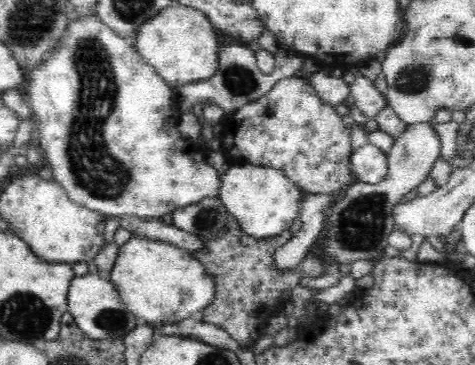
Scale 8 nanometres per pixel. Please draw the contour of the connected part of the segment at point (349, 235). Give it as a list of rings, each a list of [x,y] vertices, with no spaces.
[[[434,122],[417,123],[408,126],[402,136],[395,139],[394,145],[387,156],[388,176],[380,184],[367,184],[354,181],[352,186],[344,189],[344,196],[335,200],[326,216],[326,228],[320,234],[320,254],[326,260],[338,260],[340,264],[348,264],[360,258],[380,258],[382,250],[388,246],[388,236],[395,229],[392,208],[403,202],[404,194],[418,189],[418,186],[429,178],[435,162],[441,156],[441,138],[439,138]]]

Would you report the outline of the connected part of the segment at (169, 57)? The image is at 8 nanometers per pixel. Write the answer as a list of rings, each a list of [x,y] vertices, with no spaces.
[[[171,4],[136,28],[131,39],[146,63],[173,89],[210,78],[218,68],[220,40],[204,12],[188,5]]]

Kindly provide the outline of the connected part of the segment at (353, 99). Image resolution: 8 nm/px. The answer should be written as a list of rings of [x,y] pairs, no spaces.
[[[357,77],[350,83],[350,103],[369,120],[376,120],[378,113],[387,107],[387,102],[376,89],[376,85],[366,77]]]

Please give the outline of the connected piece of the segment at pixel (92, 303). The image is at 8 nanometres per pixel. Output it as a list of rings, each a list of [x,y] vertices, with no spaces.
[[[88,273],[85,276],[74,277],[71,280],[69,291],[67,292],[67,306],[69,314],[73,316],[75,326],[80,328],[80,332],[88,338],[96,340],[123,337],[136,328],[141,321],[121,302],[120,295],[117,294],[116,287],[106,276],[99,273]]]

